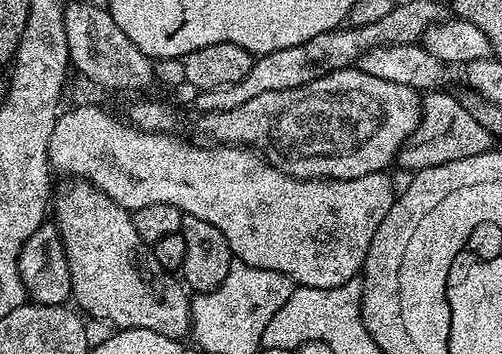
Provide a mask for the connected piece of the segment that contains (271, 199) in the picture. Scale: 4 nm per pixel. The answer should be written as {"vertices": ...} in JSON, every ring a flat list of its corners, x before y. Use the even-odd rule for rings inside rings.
{"vertices":[[77,105,66,113,64,110,57,118,55,131,51,131,50,166,56,172,58,169,70,173,70,178,91,182,124,209,170,205,179,207,184,216,207,219,211,227,223,231,223,239,227,239,236,260,251,267,279,271,298,286,326,289,354,280,364,270,371,239,375,239,379,223,387,219,387,211,391,211,395,200,393,181,385,171,346,181,304,181,279,171,264,157,240,145,192,145,181,137,173,137,172,132,144,133,124,124,97,105]]}

